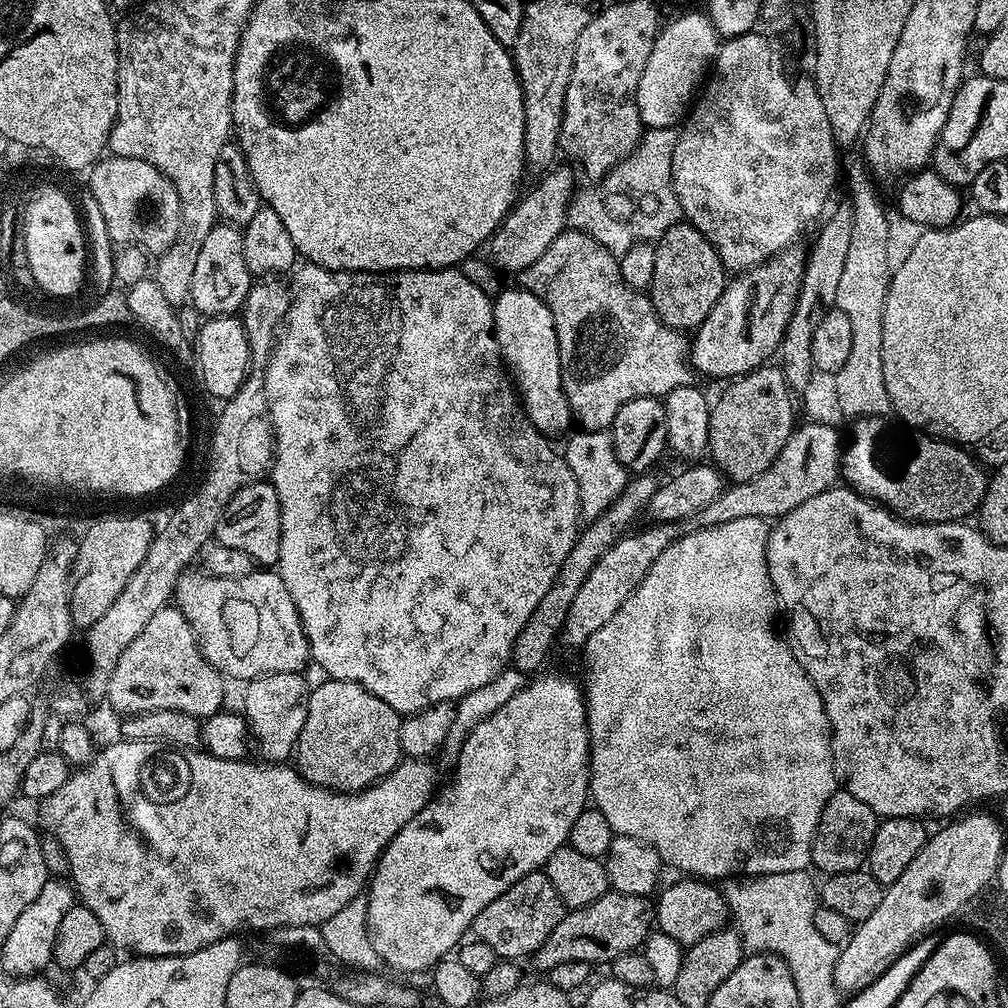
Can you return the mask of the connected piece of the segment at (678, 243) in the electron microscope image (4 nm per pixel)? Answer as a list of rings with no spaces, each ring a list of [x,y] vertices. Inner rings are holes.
[[[679,222],[655,241],[654,276],[650,289],[652,310],[668,328],[695,330],[699,328],[706,314],[714,310],[714,302],[724,292],[726,269],[718,258],[714,246],[696,227]]]

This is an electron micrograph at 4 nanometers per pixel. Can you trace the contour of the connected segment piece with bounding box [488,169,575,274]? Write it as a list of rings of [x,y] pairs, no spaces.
[[[568,170],[548,173],[526,197],[522,196],[513,205],[512,211],[504,217],[488,243],[490,258],[498,269],[512,274],[529,271],[534,262],[549,249],[554,238],[563,232],[567,223],[568,205],[575,191],[573,171]]]

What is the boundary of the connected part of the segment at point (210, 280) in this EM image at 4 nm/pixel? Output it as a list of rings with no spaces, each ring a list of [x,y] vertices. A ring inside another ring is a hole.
[[[217,223],[206,234],[202,250],[198,250],[198,263],[194,265],[194,274],[188,291],[190,303],[200,312],[201,317],[231,316],[244,307],[244,300],[252,288],[254,278],[242,258],[242,232],[230,224]]]

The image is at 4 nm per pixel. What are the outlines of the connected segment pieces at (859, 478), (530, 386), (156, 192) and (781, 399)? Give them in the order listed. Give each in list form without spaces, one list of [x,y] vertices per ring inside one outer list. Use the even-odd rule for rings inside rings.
[[[861,416],[855,421],[856,424],[852,428],[852,437],[847,437],[846,443],[842,448],[842,480],[847,487],[851,488],[853,492],[860,493],[861,496],[885,507],[893,516],[899,516],[901,520],[909,522],[923,522],[926,524],[946,524],[949,522],[960,522],[968,515],[975,513],[981,502],[984,500],[984,495],[988,489],[989,473],[986,471],[983,464],[979,460],[968,456],[963,447],[955,442],[945,442],[943,439],[929,436],[927,434],[908,434],[912,436],[903,436],[900,432],[895,432],[892,428],[887,428],[884,425],[885,421],[878,416]]]
[[[520,286],[495,297],[492,330],[503,367],[518,393],[527,423],[548,438],[559,432],[567,433],[570,409],[562,387],[558,338],[554,320],[543,300]]]
[[[105,155],[87,173],[92,196],[100,207],[104,228],[113,245],[134,244],[149,254],[165,252],[180,233],[180,199],[172,183],[150,162]]]
[[[765,366],[733,379],[708,410],[707,455],[721,477],[729,481],[749,480],[766,470],[778,458],[782,446],[793,434],[792,397],[779,367]]]

